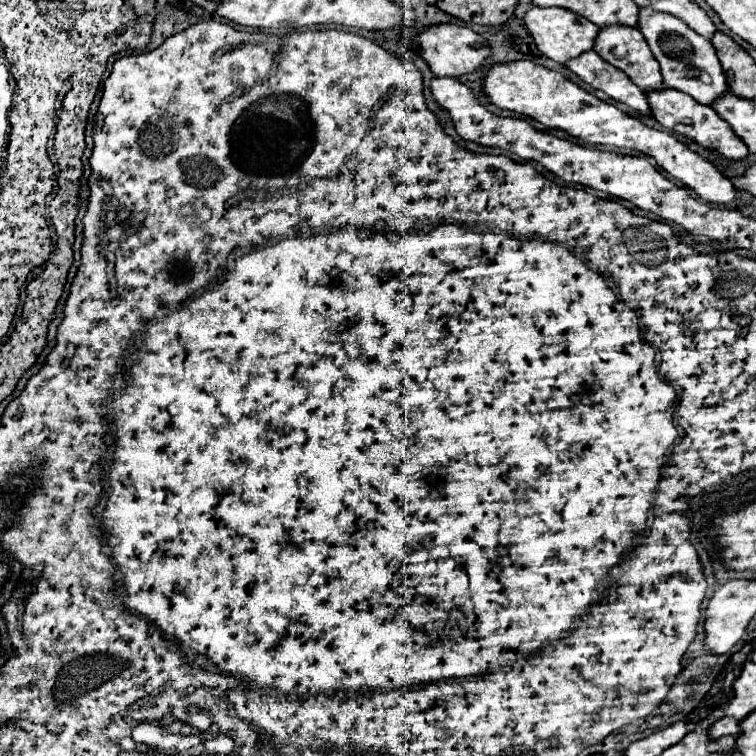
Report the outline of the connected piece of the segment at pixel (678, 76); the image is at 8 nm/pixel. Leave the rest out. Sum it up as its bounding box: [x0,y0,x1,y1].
[638,8,728,104]

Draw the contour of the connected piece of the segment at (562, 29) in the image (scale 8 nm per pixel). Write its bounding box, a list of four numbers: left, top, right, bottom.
[524,8,598,64]

